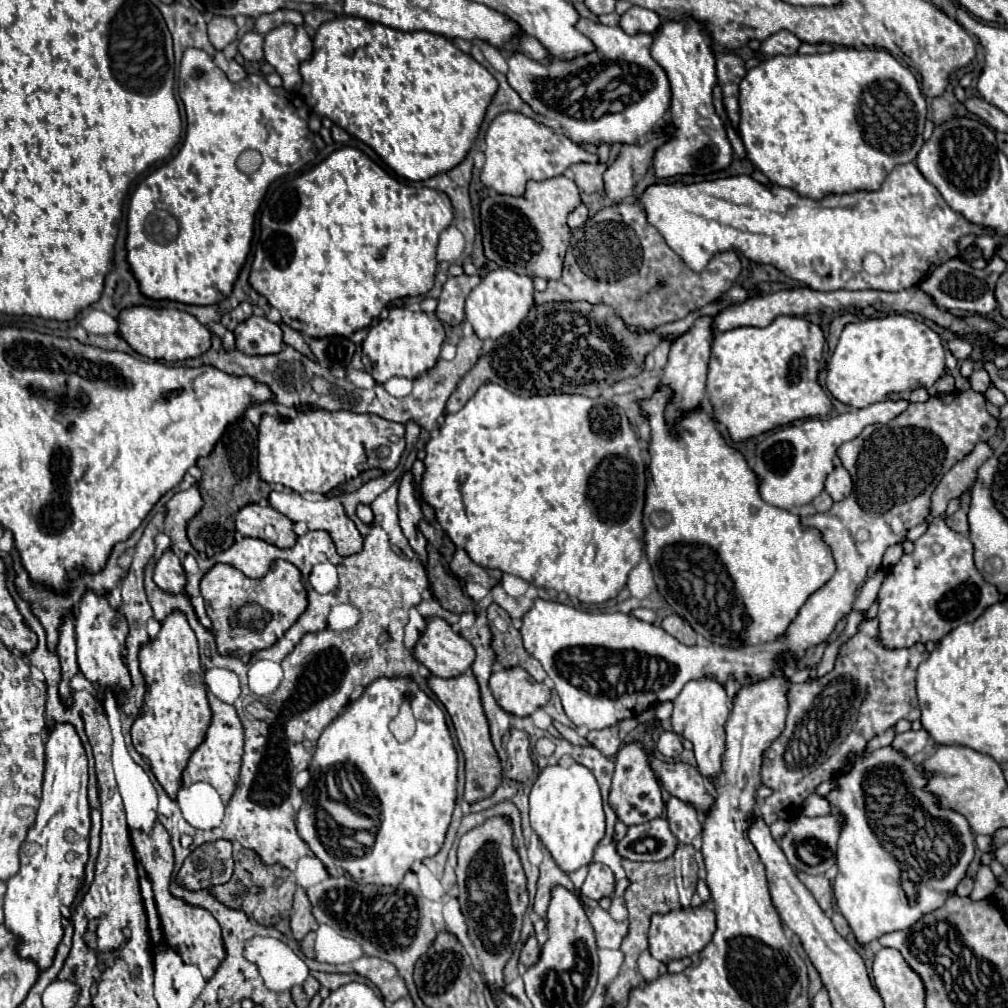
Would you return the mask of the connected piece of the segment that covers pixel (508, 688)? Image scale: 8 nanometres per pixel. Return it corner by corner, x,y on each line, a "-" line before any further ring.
521,666
493,672
489,686
499,706
515,716
529,716
535,708
549,702
551,690
545,682
537,682

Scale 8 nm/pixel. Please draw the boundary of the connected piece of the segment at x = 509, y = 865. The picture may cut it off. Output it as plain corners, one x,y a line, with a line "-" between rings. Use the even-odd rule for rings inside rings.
497,816
487,820
483,826
473,828
459,840
457,858
457,898
467,918
469,938
475,946
481,974
491,988
501,988
503,966
519,942
521,920
529,904
525,874
519,862
519,854
513,848
511,824

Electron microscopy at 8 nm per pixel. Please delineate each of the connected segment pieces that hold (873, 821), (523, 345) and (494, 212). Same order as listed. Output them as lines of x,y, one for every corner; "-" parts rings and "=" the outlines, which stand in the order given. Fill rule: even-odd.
885,746
881,750
875,750
869,758
857,756
851,762
847,762
847,766
843,768
843,776
837,778
839,788
833,790
827,800
831,802
831,806
839,808
841,814
845,814
845,822
841,828
841,836
839,836
839,846
837,846
837,868
839,874
833,882
833,894
839,906
839,912
843,914
843,918
849,922
851,932
855,934
855,940
859,946
867,946
869,942
877,940
879,936
887,934
887,932
895,932
895,930
907,930
909,926
913,926
921,916
931,914
933,910
941,908
945,904
945,898
955,892
959,880
967,874
967,868
973,860
973,852
975,852
975,840
973,840
973,832
969,830
969,824
965,822
965,818
961,818
961,814
953,814
951,810
941,810
941,806
937,806
937,798
933,798
933,794
929,794
927,790
923,790
925,786
925,778
921,774
921,766
913,766
911,760
907,756
903,756
901,752
893,750
891,746
-
903,880
911,882
915,886
915,894
907,894
903,888
=
547,302
529,312
521,328
503,336
503,344
495,342
489,352
483,352
479,362
461,378
459,388
453,392
453,398
447,402
447,412
457,412
473,396
473,392
487,382
497,382
499,386
509,388
517,396
535,396
535,394
581,394
597,398
603,388
613,386
619,380
633,378
645,370
645,356
659,344
663,336
657,332
637,334
627,330
627,324
615,316
615,312
605,304
589,302
=
555,176
549,180
529,180
527,190
523,196
505,196
505,194
493,194
481,202
481,234
483,234
483,246
485,256
493,260
501,268
509,268
517,274
525,274
529,278
539,276
545,280
557,280
561,276
563,258
569,246
569,226
567,216
581,204
579,188
573,180
567,176

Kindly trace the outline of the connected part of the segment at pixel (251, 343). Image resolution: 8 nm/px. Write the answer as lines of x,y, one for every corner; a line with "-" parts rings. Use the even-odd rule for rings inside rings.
251,316
245,322
241,322
235,330
235,348
241,350
243,354
277,354
283,350
283,332
279,324
269,322
265,316

